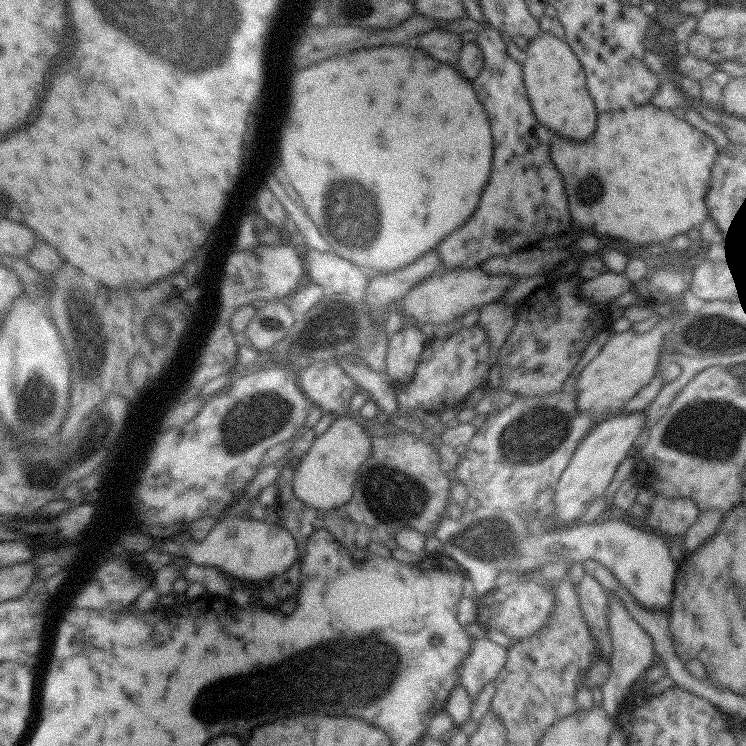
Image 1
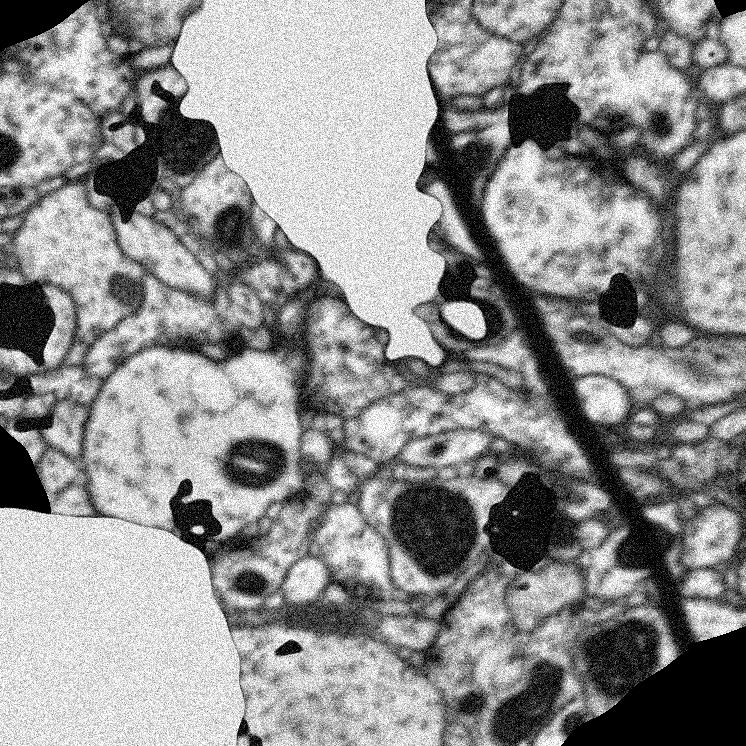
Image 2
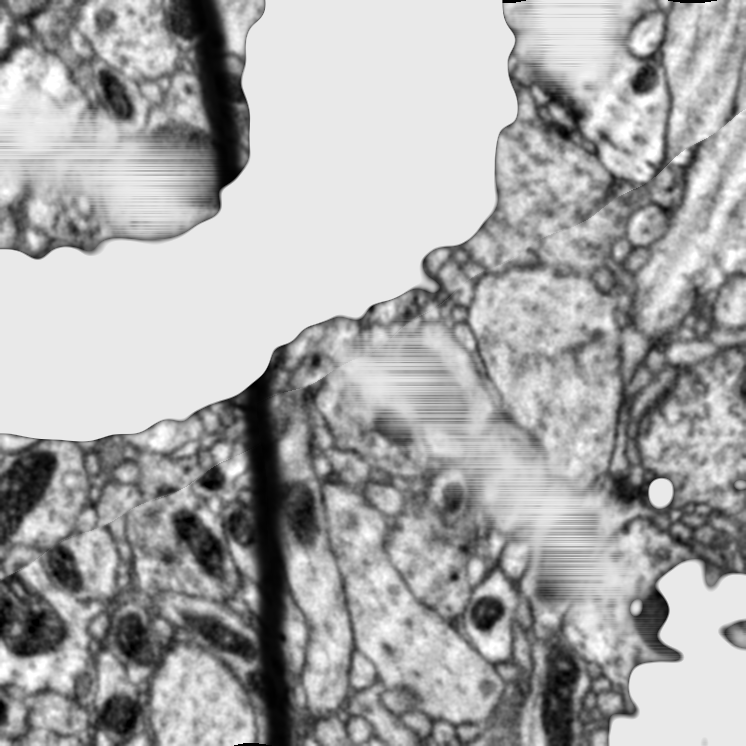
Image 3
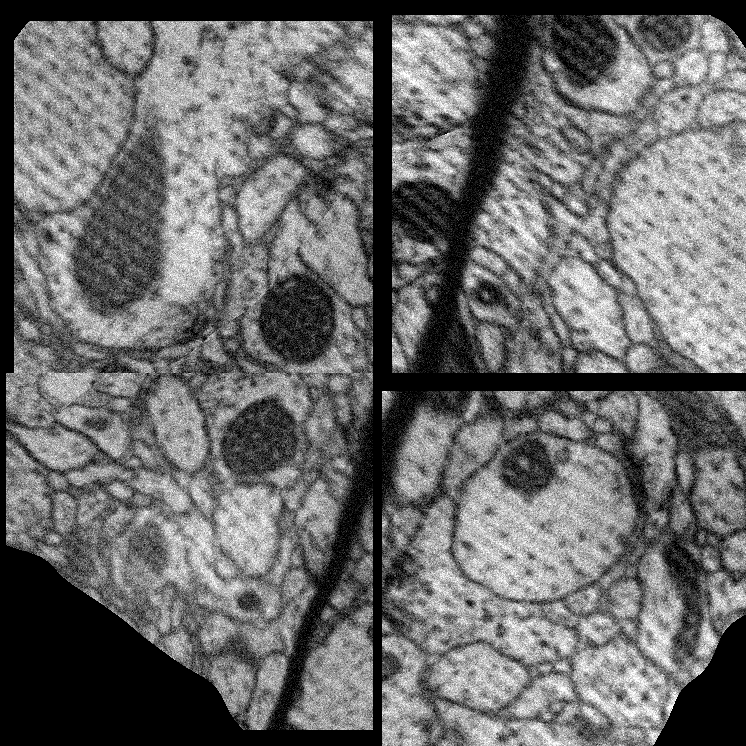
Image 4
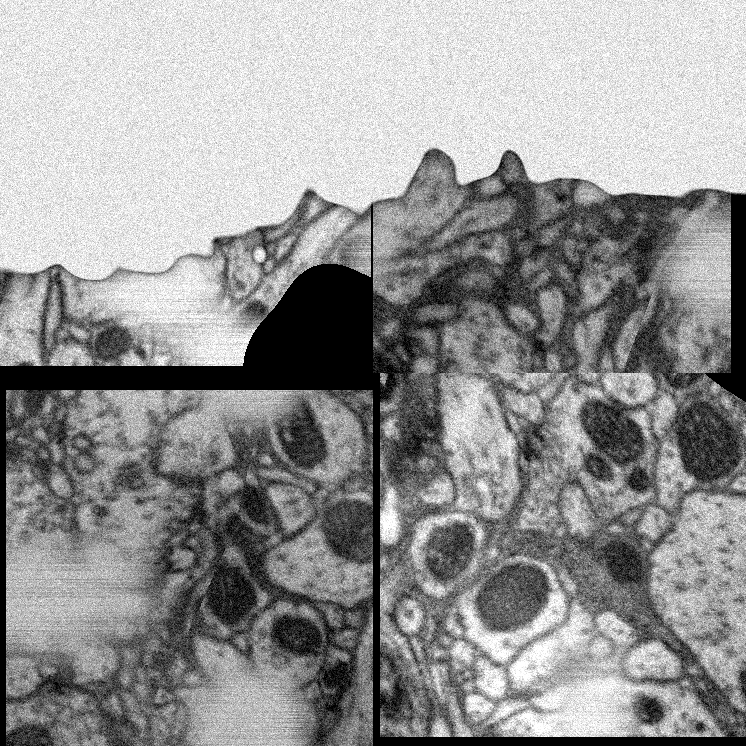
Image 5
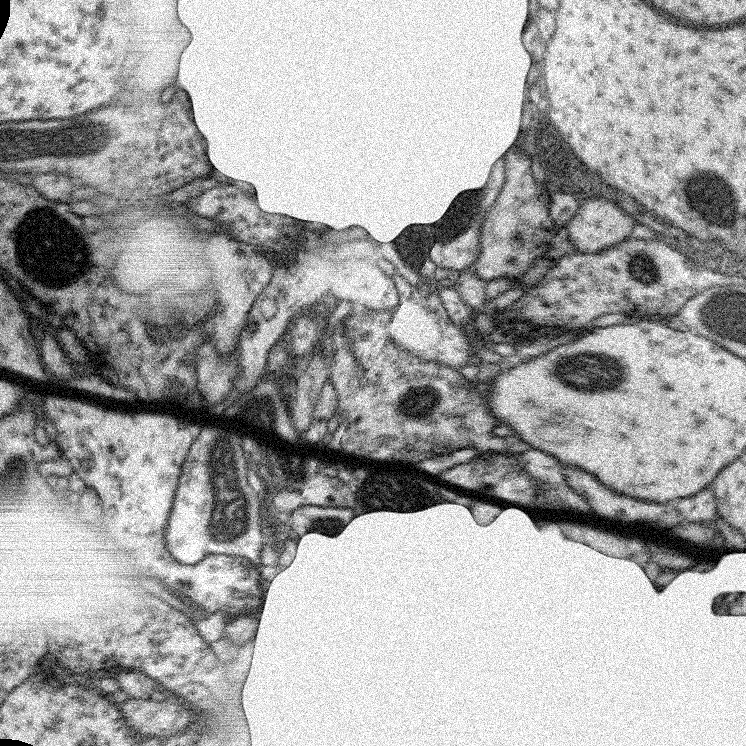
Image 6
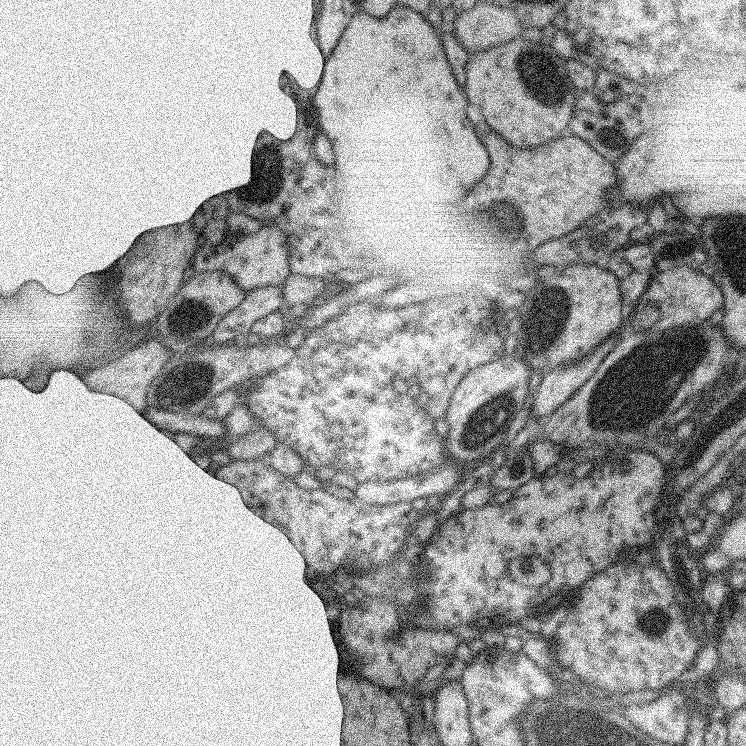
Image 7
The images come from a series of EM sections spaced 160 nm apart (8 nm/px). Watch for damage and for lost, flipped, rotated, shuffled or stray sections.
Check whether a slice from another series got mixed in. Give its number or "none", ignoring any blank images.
3

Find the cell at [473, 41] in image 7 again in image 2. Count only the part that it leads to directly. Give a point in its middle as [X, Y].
[62, 430]

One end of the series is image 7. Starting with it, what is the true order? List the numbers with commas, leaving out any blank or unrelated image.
7, 5, 6, 2, 1, 4

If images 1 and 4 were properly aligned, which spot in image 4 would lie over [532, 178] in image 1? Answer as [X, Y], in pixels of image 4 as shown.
[441, 612]

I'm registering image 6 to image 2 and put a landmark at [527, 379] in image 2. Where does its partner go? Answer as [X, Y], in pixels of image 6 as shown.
[270, 322]

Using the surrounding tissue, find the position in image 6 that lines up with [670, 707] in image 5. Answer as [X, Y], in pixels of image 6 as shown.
[650, 258]

